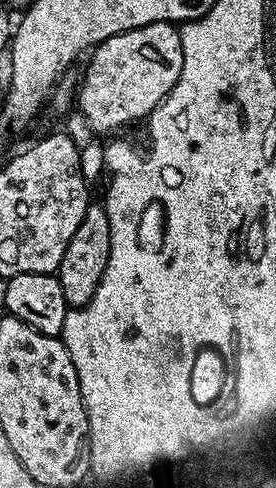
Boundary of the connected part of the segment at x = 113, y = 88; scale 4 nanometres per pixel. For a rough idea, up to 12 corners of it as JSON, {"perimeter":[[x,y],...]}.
{"perimeter":[[176,23],[92,49],[75,104],[95,134],[144,121],[183,70]]}

